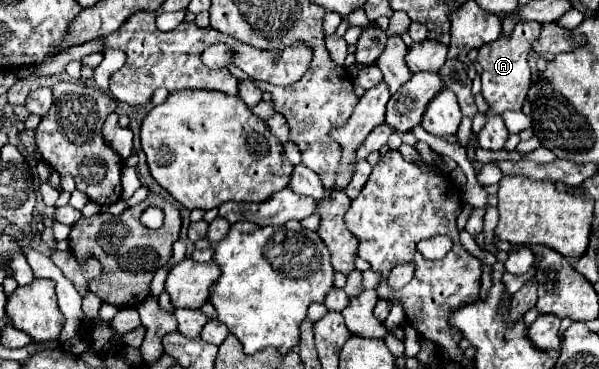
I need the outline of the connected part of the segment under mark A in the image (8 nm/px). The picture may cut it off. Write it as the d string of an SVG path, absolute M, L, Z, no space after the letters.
M520 21L514 27L512 37L500 37L500 41L494 41L492 45L482 45L478 49L478 63L482 67L482 95L490 105L488 123L486 127L478 133L480 147L490 149L490 151L500 151L504 149L504 143L508 139L508 129L504 125L502 113L508 109L520 109L528 87L530 87L530 65L528 65L528 45L536 39L536 33L540 33L540 23L536 21Z

